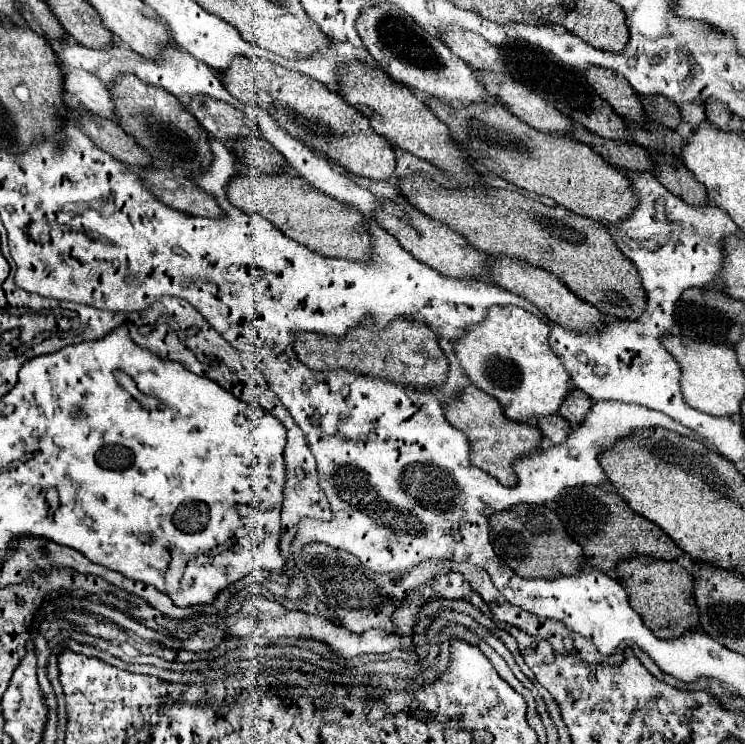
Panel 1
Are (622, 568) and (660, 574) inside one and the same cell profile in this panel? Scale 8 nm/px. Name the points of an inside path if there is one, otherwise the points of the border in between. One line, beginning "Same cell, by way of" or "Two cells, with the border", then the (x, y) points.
Same cell, by way of (638, 569)

